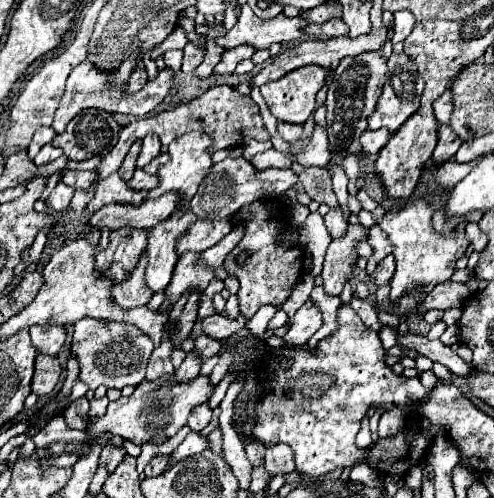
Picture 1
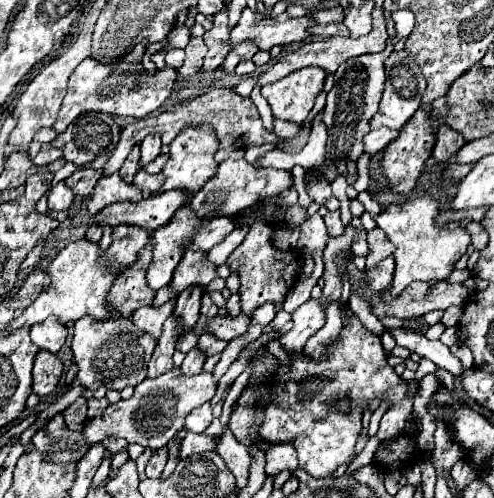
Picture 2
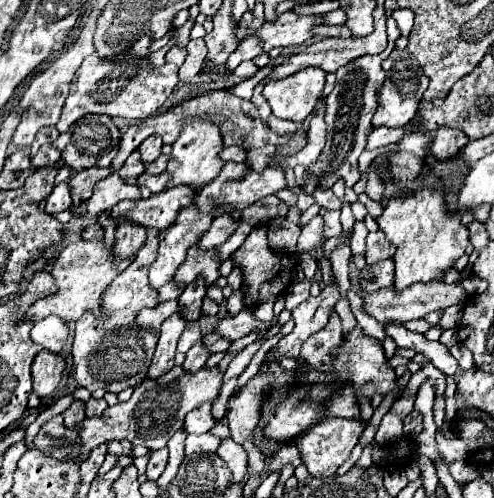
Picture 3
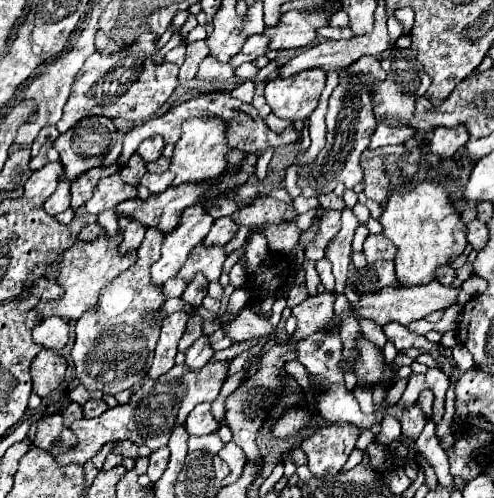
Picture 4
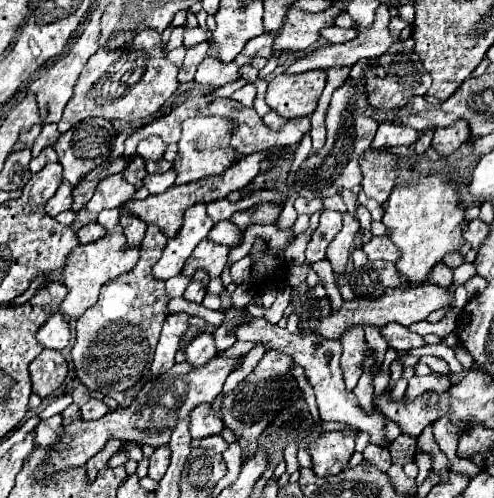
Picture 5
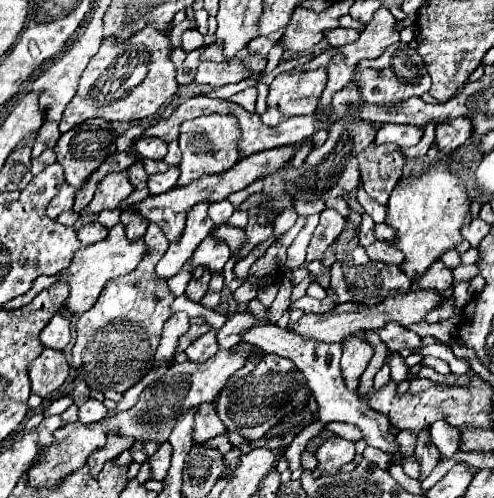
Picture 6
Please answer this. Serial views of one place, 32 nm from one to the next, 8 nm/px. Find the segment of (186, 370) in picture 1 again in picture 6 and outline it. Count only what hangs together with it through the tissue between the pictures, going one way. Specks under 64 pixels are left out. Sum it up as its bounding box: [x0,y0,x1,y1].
[186,330,218,362]

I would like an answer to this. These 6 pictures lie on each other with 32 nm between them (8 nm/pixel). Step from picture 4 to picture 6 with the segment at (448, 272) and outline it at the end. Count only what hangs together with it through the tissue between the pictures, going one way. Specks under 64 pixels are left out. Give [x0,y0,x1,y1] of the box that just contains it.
[410,261,454,292]

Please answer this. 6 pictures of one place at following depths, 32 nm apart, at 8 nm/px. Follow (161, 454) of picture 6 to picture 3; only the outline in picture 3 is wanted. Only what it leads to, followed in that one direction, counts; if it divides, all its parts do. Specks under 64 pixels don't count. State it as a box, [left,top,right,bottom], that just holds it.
[146,448,168,480]

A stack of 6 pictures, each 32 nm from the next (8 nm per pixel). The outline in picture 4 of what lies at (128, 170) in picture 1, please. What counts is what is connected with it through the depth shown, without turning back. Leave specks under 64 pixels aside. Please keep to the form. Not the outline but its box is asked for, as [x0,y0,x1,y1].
[120,154,146,184]

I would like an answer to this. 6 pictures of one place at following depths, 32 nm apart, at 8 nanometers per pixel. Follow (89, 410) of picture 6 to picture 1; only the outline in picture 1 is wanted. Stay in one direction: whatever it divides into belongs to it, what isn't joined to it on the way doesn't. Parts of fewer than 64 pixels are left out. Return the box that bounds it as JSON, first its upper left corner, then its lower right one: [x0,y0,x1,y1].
[88,396,108,420]

